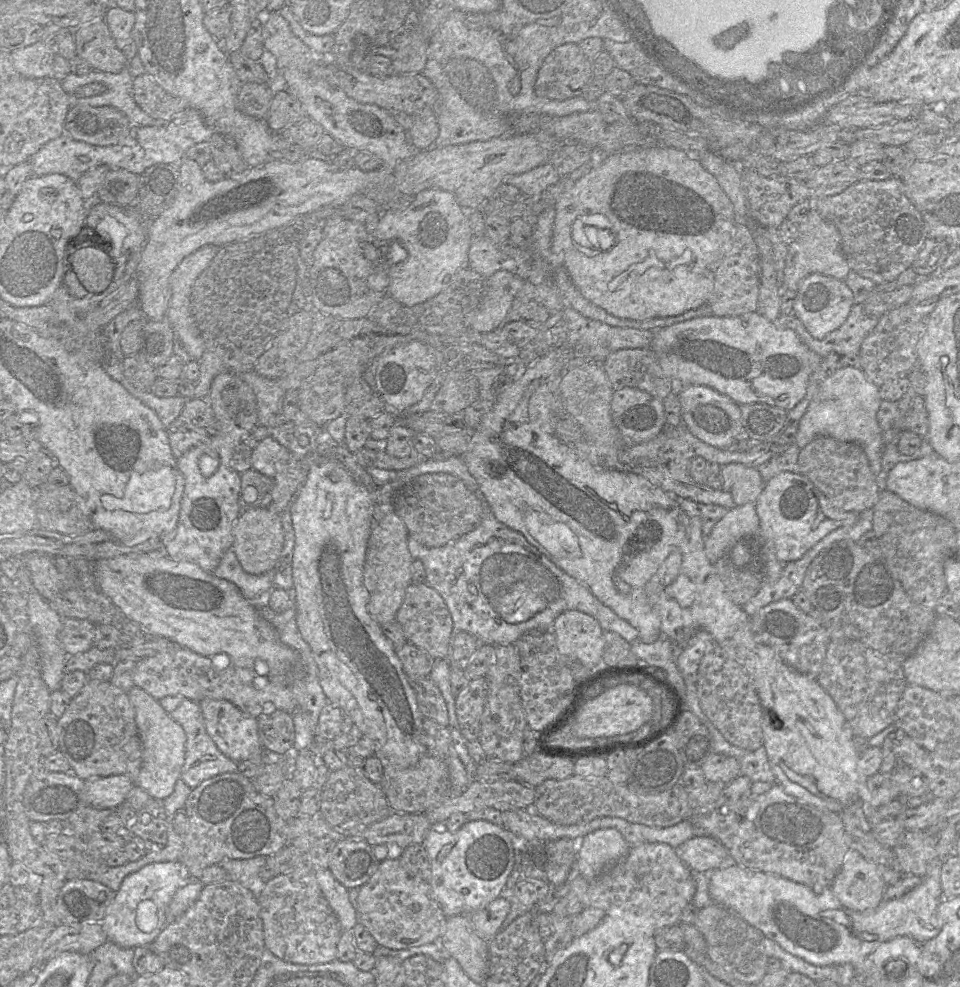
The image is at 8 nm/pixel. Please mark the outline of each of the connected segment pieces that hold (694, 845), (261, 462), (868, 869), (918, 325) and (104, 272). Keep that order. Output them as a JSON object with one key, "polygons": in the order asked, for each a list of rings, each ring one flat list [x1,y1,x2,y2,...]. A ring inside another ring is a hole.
{"polygons":[[[709,836,692,837,675,850,682,862,691,871,697,872,718,869,728,855,725,847]],[[269,436,260,441,252,451,252,468,263,475,273,478,277,463,287,463,290,451,273,437]],[[854,850,847,853,831,885,844,907,859,912,876,909,884,900,886,888,877,866]],[[908,304,882,315,875,328,864,339,860,349,859,367,869,381,879,388,899,374,909,373,918,363,917,344,926,329,925,318]],[[92,246,82,248,70,256,70,267,88,293,99,294,111,284,115,262,105,251]]]}

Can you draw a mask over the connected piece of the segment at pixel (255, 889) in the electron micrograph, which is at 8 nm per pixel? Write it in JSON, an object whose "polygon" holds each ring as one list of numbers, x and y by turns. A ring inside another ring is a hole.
{"polygon":[[257,856,248,859,226,858,218,863,218,865,226,870,230,879,239,882,258,898,266,883,260,877,260,869,265,865,266,859,266,856]]}

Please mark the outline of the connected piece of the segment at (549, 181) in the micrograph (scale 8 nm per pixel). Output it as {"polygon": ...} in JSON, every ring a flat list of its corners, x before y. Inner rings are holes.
{"polygon":[[545,163,525,173,509,176,504,182,516,186,524,195,530,196,541,193,561,178,551,163]]}

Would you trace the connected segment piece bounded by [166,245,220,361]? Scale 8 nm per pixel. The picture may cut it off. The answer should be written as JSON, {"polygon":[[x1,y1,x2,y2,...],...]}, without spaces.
{"polygon":[[205,245,185,257,170,277,170,303,167,310,167,320,169,321,174,336,184,346,192,357,192,361,198,361,206,351,204,340,196,324,191,308,191,293,193,285,199,275,209,266,220,247,215,245]]}

